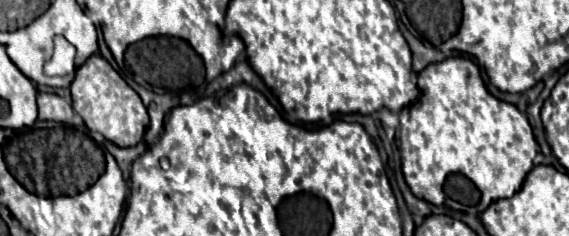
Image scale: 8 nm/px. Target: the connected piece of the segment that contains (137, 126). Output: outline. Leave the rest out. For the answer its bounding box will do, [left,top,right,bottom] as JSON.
[70,56,150,146]

